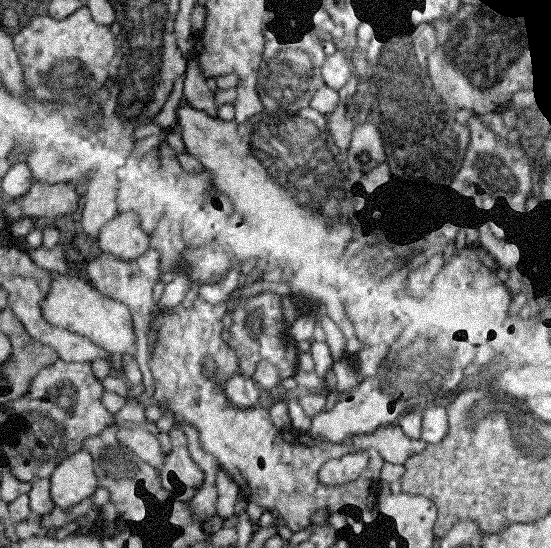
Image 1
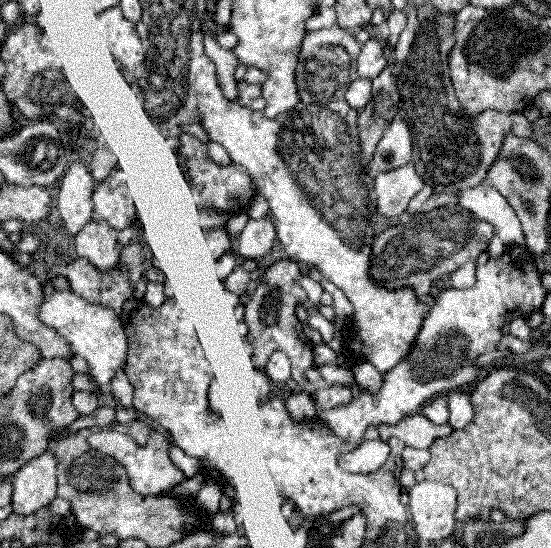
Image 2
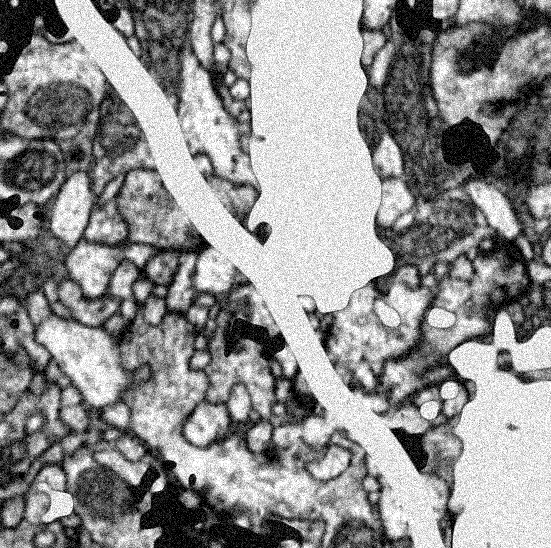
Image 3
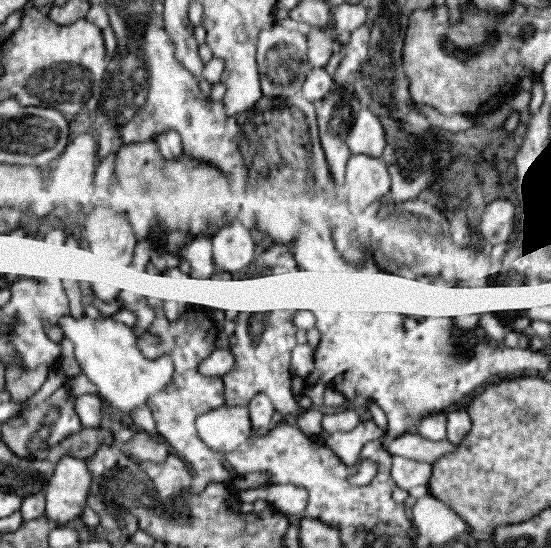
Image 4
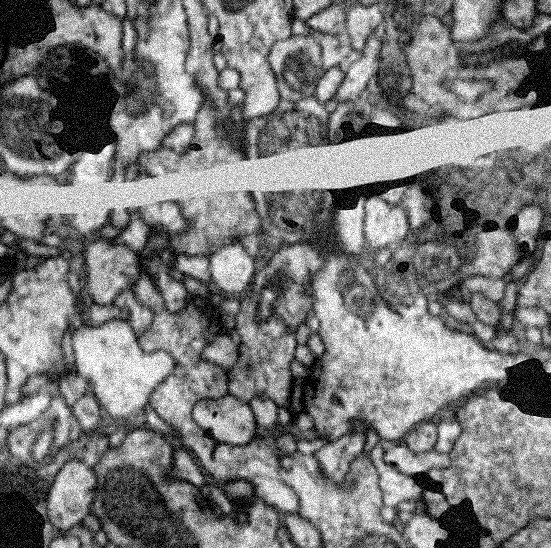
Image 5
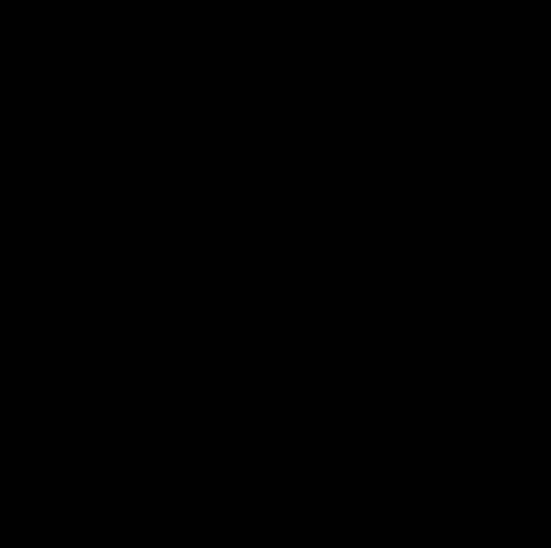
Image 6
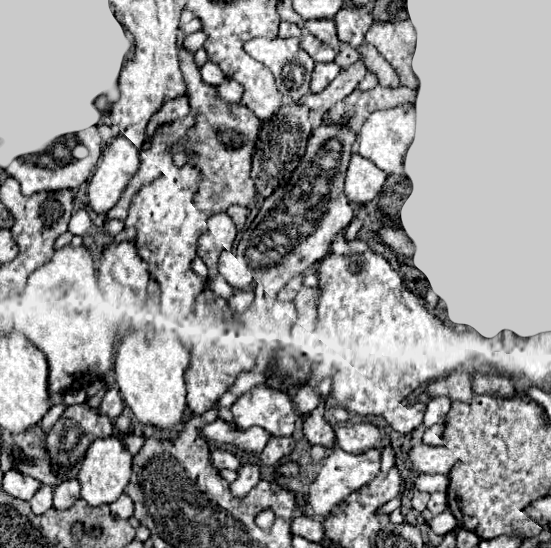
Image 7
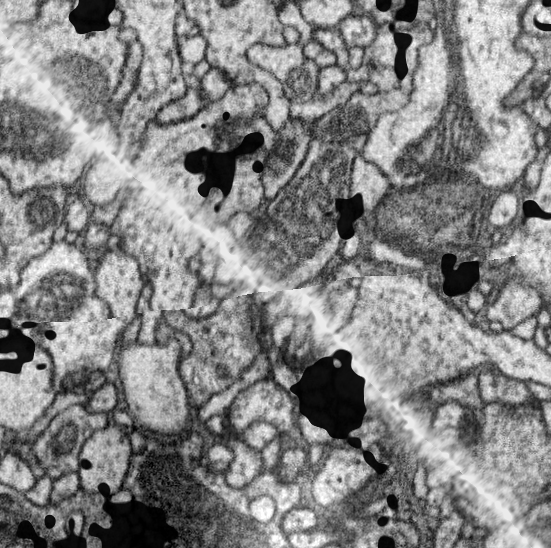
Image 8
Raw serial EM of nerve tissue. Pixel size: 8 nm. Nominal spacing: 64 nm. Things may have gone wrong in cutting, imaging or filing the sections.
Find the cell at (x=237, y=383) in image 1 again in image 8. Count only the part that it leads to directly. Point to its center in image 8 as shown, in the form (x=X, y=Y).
(x=266, y=402)

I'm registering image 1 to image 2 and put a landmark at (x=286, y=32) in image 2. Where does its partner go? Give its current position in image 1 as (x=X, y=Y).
(x=252, y=38)

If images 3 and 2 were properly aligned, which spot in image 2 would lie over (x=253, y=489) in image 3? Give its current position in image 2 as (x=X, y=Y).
(x=301, y=456)

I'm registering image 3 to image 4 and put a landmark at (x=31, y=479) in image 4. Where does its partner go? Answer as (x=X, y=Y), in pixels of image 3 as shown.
(x=13, y=483)

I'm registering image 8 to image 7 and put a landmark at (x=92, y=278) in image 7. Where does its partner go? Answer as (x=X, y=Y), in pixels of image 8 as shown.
(x=82, y=274)

